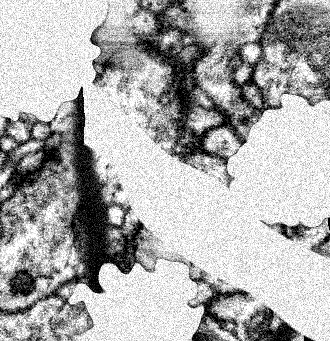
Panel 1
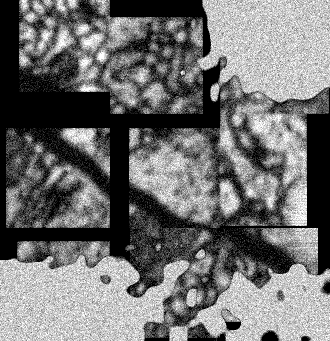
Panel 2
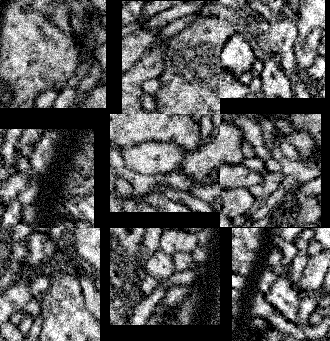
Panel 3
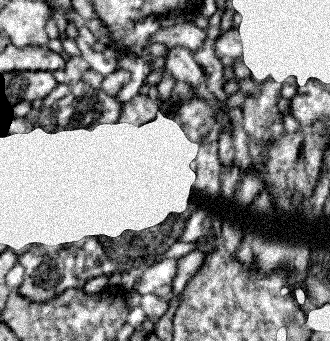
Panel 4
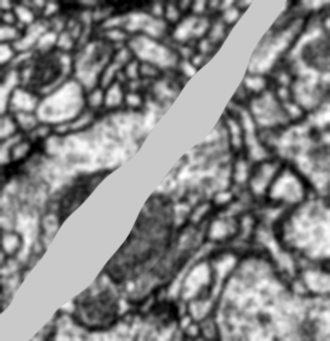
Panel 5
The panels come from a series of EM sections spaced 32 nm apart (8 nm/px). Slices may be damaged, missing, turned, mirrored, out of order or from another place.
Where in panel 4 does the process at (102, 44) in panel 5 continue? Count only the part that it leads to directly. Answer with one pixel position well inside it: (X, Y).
(143, 110)

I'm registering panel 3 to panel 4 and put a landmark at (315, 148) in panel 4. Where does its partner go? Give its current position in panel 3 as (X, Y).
(278, 0)

